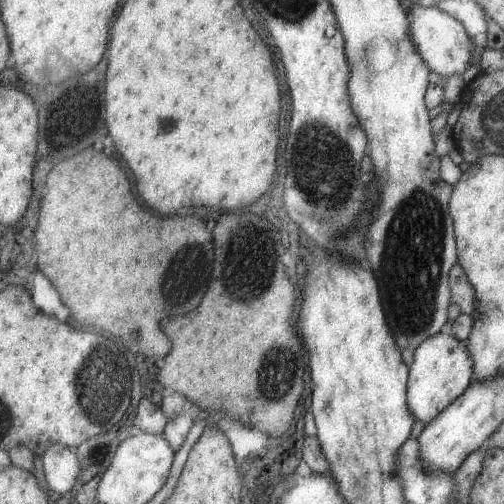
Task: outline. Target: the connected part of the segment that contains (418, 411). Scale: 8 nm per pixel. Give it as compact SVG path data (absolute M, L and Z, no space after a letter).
M432 334L414 348L413 361L408 368L406 382L407 408L415 420L427 424L432 418L445 410L472 382L473 368L467 349L453 335Z

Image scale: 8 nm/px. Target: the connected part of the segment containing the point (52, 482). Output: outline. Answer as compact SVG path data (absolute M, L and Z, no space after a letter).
M52 444L41 457L49 489L57 494L69 494L81 476L79 458L72 448Z

